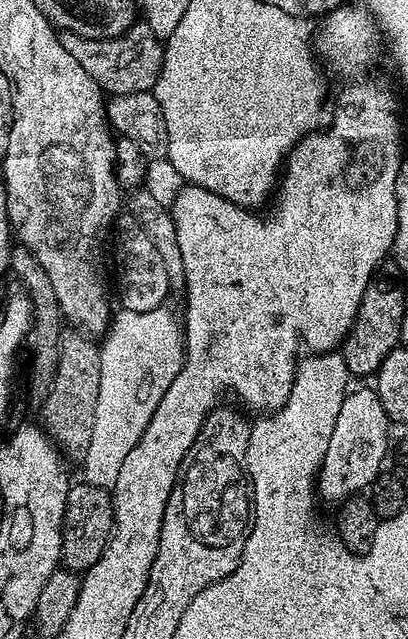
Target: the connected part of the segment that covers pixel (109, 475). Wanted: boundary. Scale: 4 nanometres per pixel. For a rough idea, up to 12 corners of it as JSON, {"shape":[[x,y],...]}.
{"shape":[[121,309],[100,342],[84,480],[112,490],[181,372],[182,326]]}

